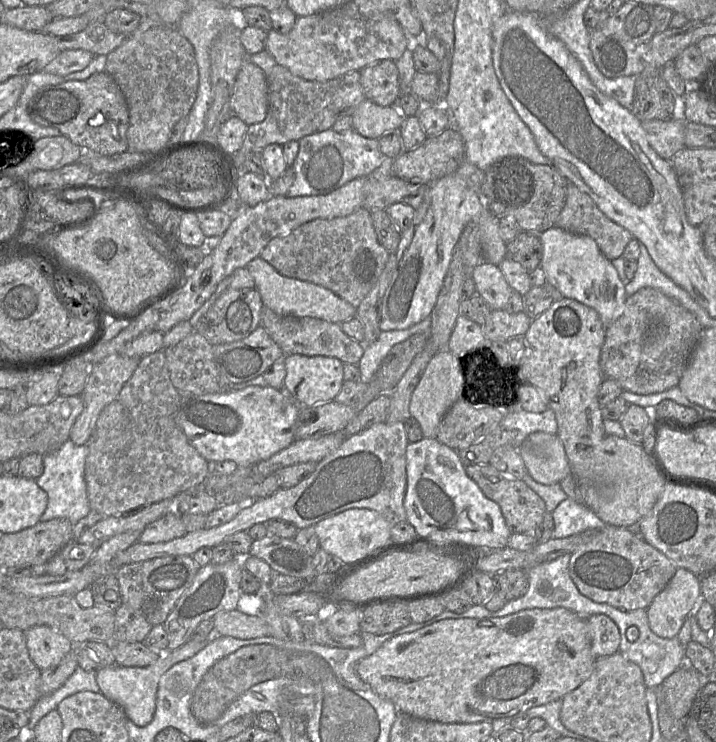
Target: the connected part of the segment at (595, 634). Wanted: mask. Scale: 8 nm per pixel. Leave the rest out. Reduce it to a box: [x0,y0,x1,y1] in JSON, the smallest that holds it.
[586,614,620,658]

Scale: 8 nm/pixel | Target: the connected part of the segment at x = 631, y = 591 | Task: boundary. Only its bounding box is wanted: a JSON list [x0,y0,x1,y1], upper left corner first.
[569,525,678,611]

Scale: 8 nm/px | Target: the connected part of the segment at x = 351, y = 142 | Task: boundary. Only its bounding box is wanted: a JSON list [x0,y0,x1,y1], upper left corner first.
[286,129,392,197]

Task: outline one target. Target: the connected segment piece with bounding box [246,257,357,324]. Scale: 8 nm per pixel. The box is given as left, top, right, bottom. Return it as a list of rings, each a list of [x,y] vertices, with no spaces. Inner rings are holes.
[[[261,257],[250,261],[246,268],[254,278],[255,289],[261,295],[263,306],[278,315],[313,317],[338,324],[354,318],[356,315],[357,308],[331,290],[312,282],[286,277]]]

